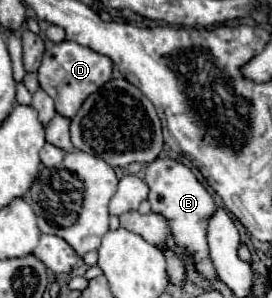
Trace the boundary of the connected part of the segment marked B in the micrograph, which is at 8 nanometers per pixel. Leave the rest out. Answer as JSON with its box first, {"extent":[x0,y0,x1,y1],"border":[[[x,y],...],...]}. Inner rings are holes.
{"extent":[144,157,216,279],"border":[[[158,157],[154,163],[150,163],[146,167],[144,181],[150,187],[148,201],[152,205],[152,211],[162,213],[168,219],[168,225],[172,229],[172,235],[174,235],[176,243],[186,247],[186,251],[190,251],[194,255],[196,269],[204,277],[214,279],[216,271],[214,271],[214,265],[210,263],[208,243],[206,243],[208,217],[212,217],[212,213],[216,211],[212,195],[204,189],[204,185],[196,179],[196,175],[184,163],[178,163],[170,157]]]}

